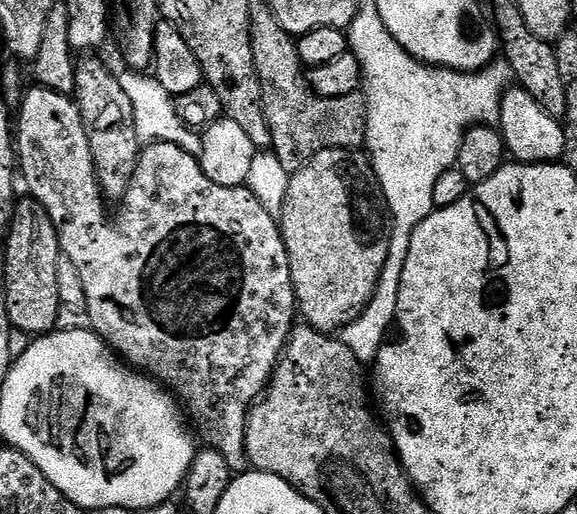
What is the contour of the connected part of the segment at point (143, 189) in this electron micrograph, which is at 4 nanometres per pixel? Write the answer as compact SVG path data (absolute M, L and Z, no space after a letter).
M35 88L23 95L20 109L20 126L18 122L18 170L24 173L24 182L28 185L27 193L50 212L50 220L58 232L58 240L63 257L67 265L76 271L82 278L82 285L86 292L86 311L92 321L91 329L95 330L105 343L127 365L143 372L150 378L163 384L179 401L194 427L195 433L201 439L205 438L207 445L226 456L226 464L230 464L233 472L244 472L249 469L250 463L246 452L246 424L248 412L256 405L258 399L267 390L272 380L272 373L276 371L276 363L280 360L288 338L292 335L294 323L298 318L298 303L290 260L286 252L286 244L280 235L280 223L255 198L254 192L248 190L247 185L223 186L214 184L206 172L202 172L200 159L190 152L184 151L178 144L155 142L145 145L141 149L140 157L136 159L136 170L124 194L120 206L120 219L111 222L108 219L108 210L104 191L100 188L100 181L96 178L94 159L90 152L90 140L80 115L80 107L67 94L59 94L53 90Z

